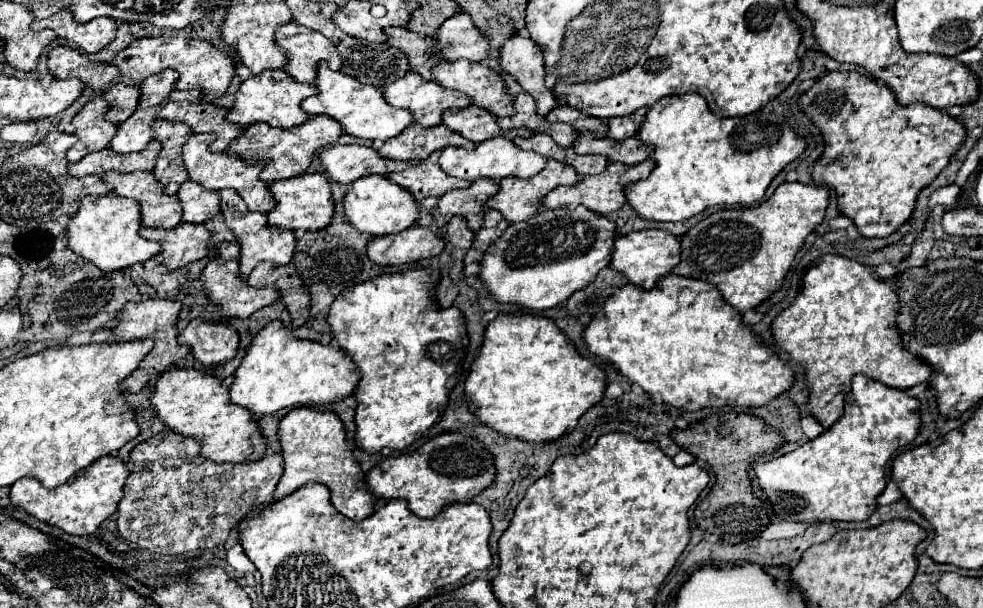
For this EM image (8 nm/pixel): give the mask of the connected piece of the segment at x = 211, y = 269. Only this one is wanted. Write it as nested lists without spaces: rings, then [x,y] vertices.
[[[222,242],[216,248],[216,256],[212,258],[212,262],[202,272],[202,282],[204,282],[206,290],[208,290],[210,302],[220,308],[222,316],[248,318],[250,314],[258,312],[260,308],[272,306],[280,298],[278,288],[274,288],[274,286],[254,288],[254,286],[250,286],[246,282],[244,276],[240,276],[240,244],[236,244],[236,242]]]

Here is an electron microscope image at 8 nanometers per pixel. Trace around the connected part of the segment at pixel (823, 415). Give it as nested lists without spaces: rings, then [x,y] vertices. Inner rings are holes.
[[[826,254],[818,266],[812,266],[806,272],[806,284],[802,284],[800,294],[796,296],[794,304],[786,308],[776,320],[772,322],[772,332],[776,342],[790,354],[792,360],[800,362],[808,372],[810,382],[810,404],[808,410],[812,416],[818,418],[818,422],[828,428],[832,426],[844,412],[844,402],[830,402],[834,396],[848,394],[850,382],[854,374],[866,374],[886,386],[894,386],[900,390],[908,390],[916,384],[928,382],[932,376],[932,366],[928,366],[924,360],[910,356],[910,352],[902,346],[900,330],[898,330],[898,288],[880,276],[870,266],[864,266],[856,260]]]

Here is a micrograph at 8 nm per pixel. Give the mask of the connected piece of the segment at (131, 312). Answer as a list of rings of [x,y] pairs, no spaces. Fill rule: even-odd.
[[[146,300],[146,302],[130,302],[124,306],[124,312],[120,312],[118,320],[120,324],[114,328],[114,332],[118,334],[118,340],[138,340],[138,338],[152,338],[156,342],[154,350],[140,362],[140,368],[134,372],[134,376],[128,376],[128,380],[124,382],[124,388],[128,392],[140,392],[142,388],[146,388],[148,382],[156,380],[158,376],[162,376],[162,372],[184,360],[190,354],[190,346],[182,346],[178,344],[178,330],[176,330],[176,322],[178,322],[178,314],[182,310],[182,302],[170,302],[170,300]]]

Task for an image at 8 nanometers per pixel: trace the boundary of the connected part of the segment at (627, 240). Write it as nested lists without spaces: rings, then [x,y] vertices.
[[[642,230],[616,238],[610,266],[616,268],[618,272],[624,272],[624,276],[628,276],[632,284],[650,290],[662,276],[668,276],[678,262],[680,262],[680,240],[674,234],[666,230]]]

